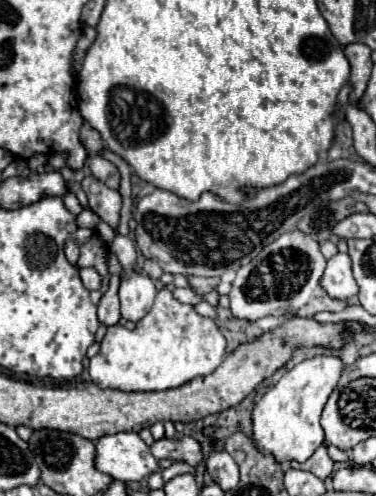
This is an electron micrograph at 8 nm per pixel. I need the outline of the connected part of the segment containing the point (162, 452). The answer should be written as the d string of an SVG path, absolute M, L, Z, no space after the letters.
M192 437L184 439L160 439L152 443L152 455L156 459L172 459L172 461L186 461L190 465L198 465L202 461L200 445Z

